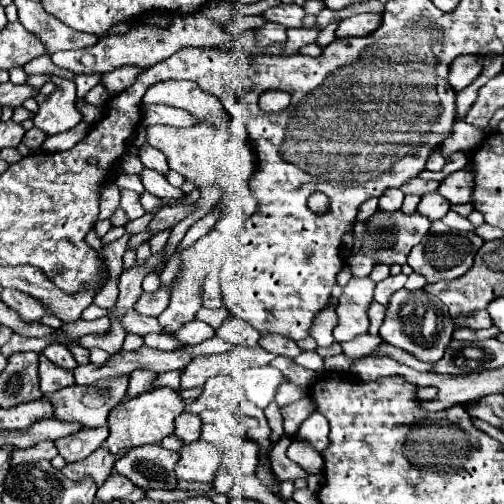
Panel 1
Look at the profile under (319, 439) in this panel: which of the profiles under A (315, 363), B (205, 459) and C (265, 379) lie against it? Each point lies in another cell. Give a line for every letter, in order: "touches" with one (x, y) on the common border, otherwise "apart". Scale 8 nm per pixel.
A: apart
B: apart
C: apart

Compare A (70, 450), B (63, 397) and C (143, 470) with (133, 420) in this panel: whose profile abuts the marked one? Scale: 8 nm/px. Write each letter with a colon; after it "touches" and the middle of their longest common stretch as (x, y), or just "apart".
A: touches (108, 434)
B: touches (112, 409)
C: touches (144, 444)

